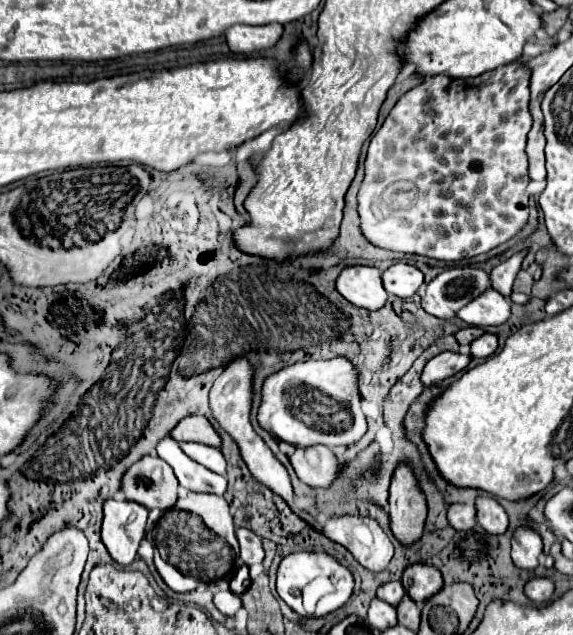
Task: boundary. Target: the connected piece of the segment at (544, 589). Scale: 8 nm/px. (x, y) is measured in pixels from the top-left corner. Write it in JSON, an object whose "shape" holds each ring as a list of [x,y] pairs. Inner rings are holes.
{"shape":[[[533,578],[527,582],[525,586],[525,594],[529,600],[533,600],[535,604],[543,604],[549,602],[553,596],[553,582],[549,578]]]}

